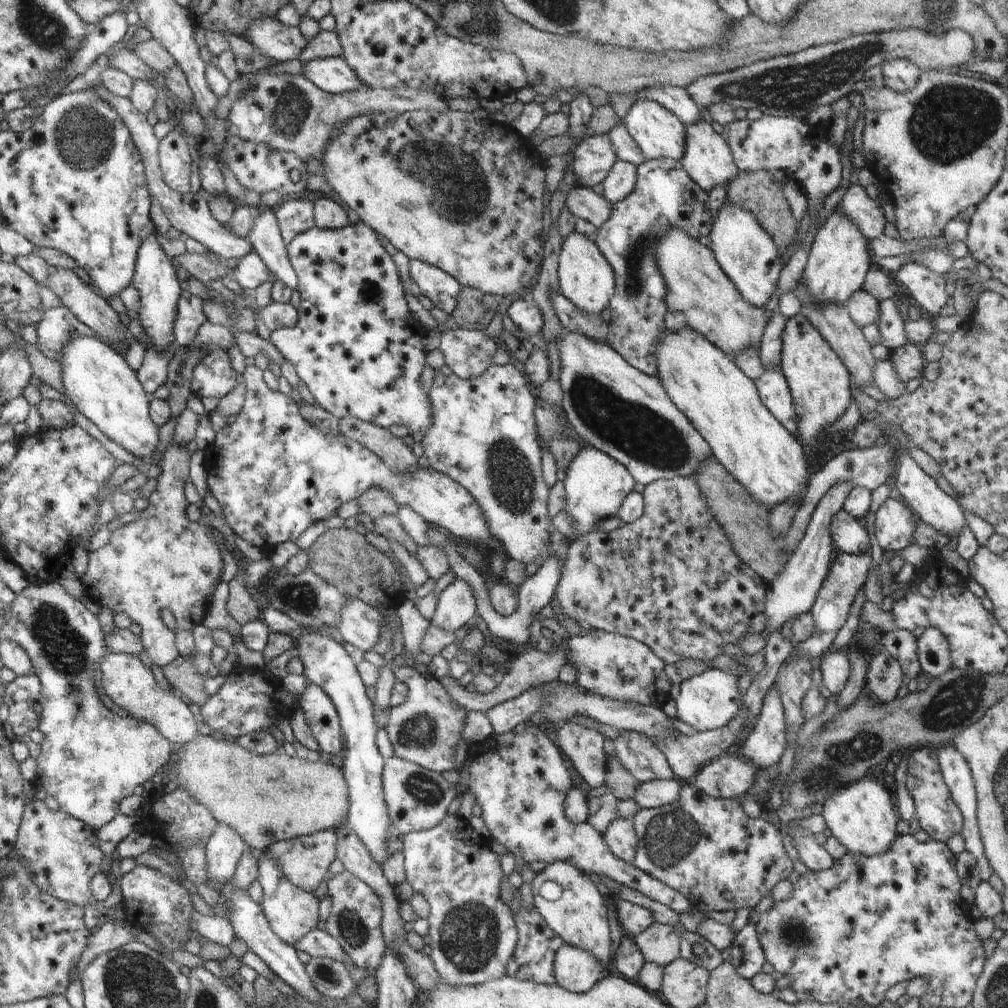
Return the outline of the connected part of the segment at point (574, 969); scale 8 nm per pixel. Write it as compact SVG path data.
M567 943L554 954L553 968L556 985L579 994L591 990L606 977L590 952Z

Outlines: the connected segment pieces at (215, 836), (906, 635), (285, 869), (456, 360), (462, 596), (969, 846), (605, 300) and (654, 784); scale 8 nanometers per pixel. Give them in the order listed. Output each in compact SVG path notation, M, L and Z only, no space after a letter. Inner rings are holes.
M218 823L218 828L208 838L206 860L210 880L208 886L216 891L218 886L234 877L240 856L245 852L246 845L238 832L226 824Z
M896 629L883 634L880 647L894 660L898 660L902 676L908 677L908 681L916 679L923 672L920 662L918 662L917 638L913 632Z
M334 829L316 832L312 835L302 836L296 839L284 840L272 844L266 849L266 854L272 856L280 868L282 874L286 876L298 888L315 892L320 883L326 878L330 865L336 857L336 846L338 846L338 838Z
M444 330L440 350L453 375L462 380L482 376L492 365L492 358L501 343L482 331Z
M457 578L439 596L436 612L430 624L446 632L460 633L466 624L474 621L477 603L470 586Z
M945 744L938 748L937 756L944 783L948 788L948 792L950 792L950 797L954 800L954 804L958 806L958 810L963 818L962 832L960 832L960 834L964 839L966 851L972 854L976 859L976 863L980 868L980 878L982 878L982 881L988 882L988 878L992 876L993 872L984 854L984 844L982 844L982 840L980 840L980 828L978 828L978 818L976 818L978 800L974 780L972 780L972 772L970 772L966 760L962 758L956 751L956 748L951 744Z
M574 231L563 240L558 260L558 288L562 296L574 304L574 308L586 314L601 314L609 307L615 292L614 270L591 237Z
M676 779L652 780L637 786L632 799L640 809L652 809L674 804L680 796L682 783Z

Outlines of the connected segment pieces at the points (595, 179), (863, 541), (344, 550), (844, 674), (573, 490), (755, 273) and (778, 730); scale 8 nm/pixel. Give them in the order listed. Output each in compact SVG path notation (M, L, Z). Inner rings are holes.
M606 133L582 139L572 154L574 159L571 166L576 178L575 184L587 189L603 183L612 164L619 160Z
M843 509L832 520L830 533L836 551L858 556L871 550L870 536L863 520L850 517Z
M345 527L329 529L304 552L308 556L307 569L345 596L358 598L372 608L386 604L392 612L407 599L408 592L404 588L406 572L404 568L402 571L397 568L399 560L391 559L372 544L368 544L364 536L356 530Z
M832 647L816 664L822 673L822 683L830 693L838 694L844 689L850 676L850 664L845 650Z
M593 447L581 448L578 455L572 460L572 464L566 470L564 488L566 490L566 502L564 512L572 518L573 528L577 535L564 536L568 546L574 540L580 540L584 534L590 534L594 527L599 528L600 522L607 518L617 517L620 506L633 492L634 478L630 472L614 460L608 454L599 452Z
M732 202L723 204L714 214L711 225L706 234L709 242L707 248L713 253L716 263L748 304L752 304L754 308L764 307L774 294L778 277L783 270L782 258L772 238L762 230L752 212Z
M776 684L764 696L761 712L752 723L752 733L739 750L757 769L778 765L786 748L786 719Z

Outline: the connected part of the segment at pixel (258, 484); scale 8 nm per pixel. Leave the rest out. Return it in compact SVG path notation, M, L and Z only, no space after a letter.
M256 364L247 366L243 375L246 380L246 395L236 422L224 426L209 448L204 450L208 490L220 503L228 526L242 541L250 542L265 551L272 551L284 542L296 542L313 523L330 518L340 505L346 504L348 500L358 499L368 488L386 490L397 507L412 508L425 523L445 528L480 550L487 548L489 538L494 538L478 502L446 474L434 472L430 468L418 468L412 474L394 472L359 442L354 442L341 433L338 436L322 433L316 426L306 422L291 397L268 388L263 371Z

